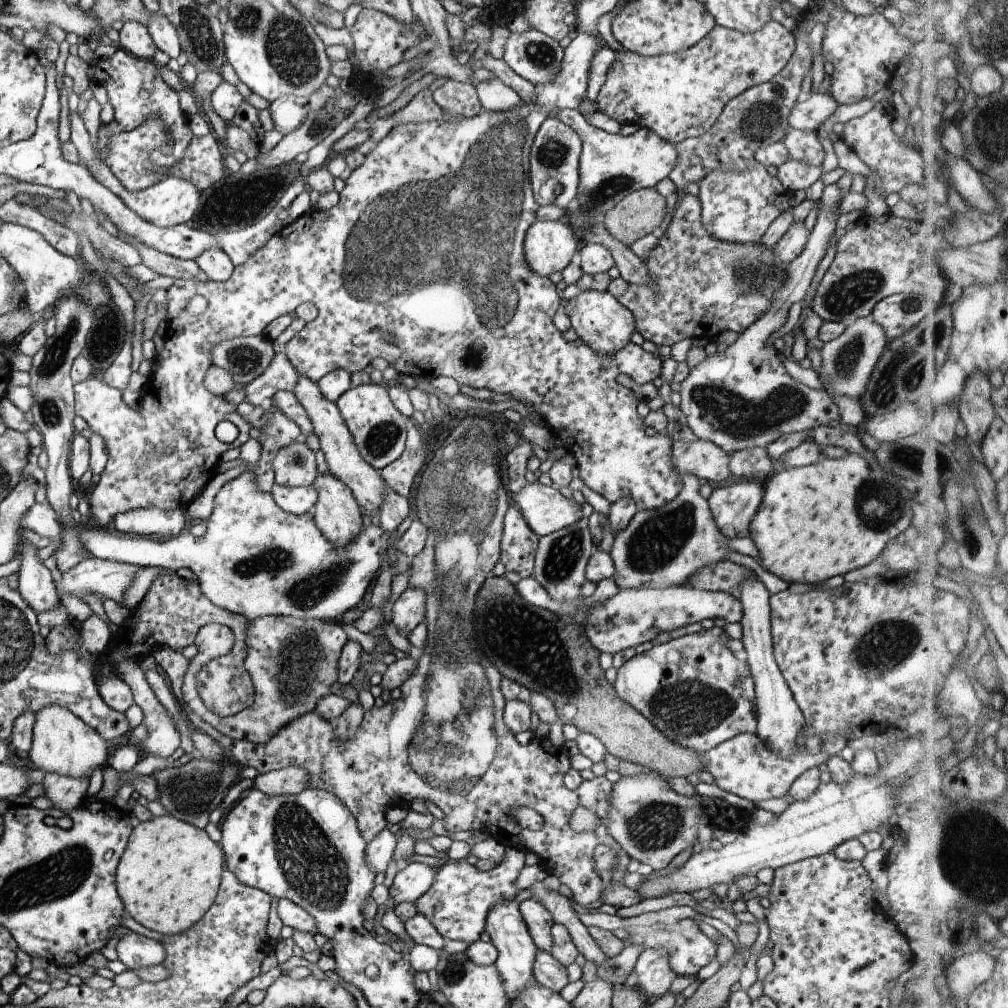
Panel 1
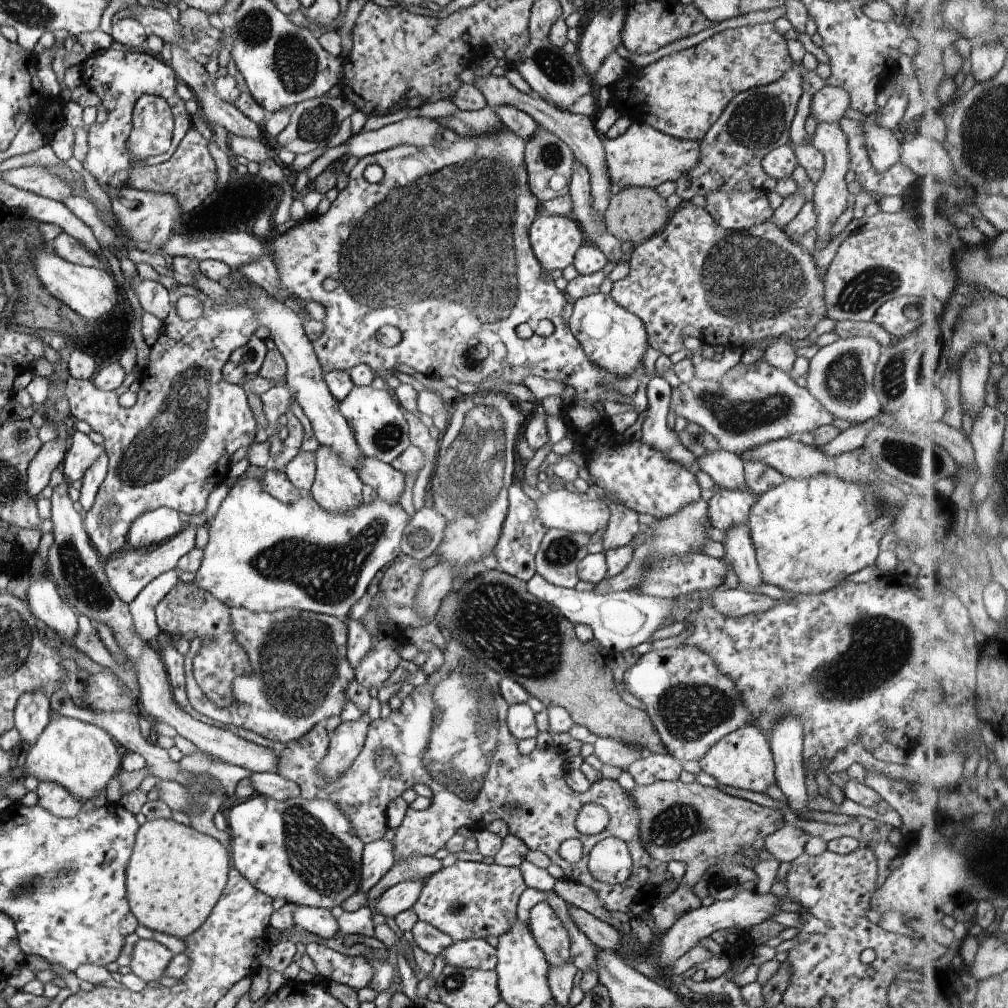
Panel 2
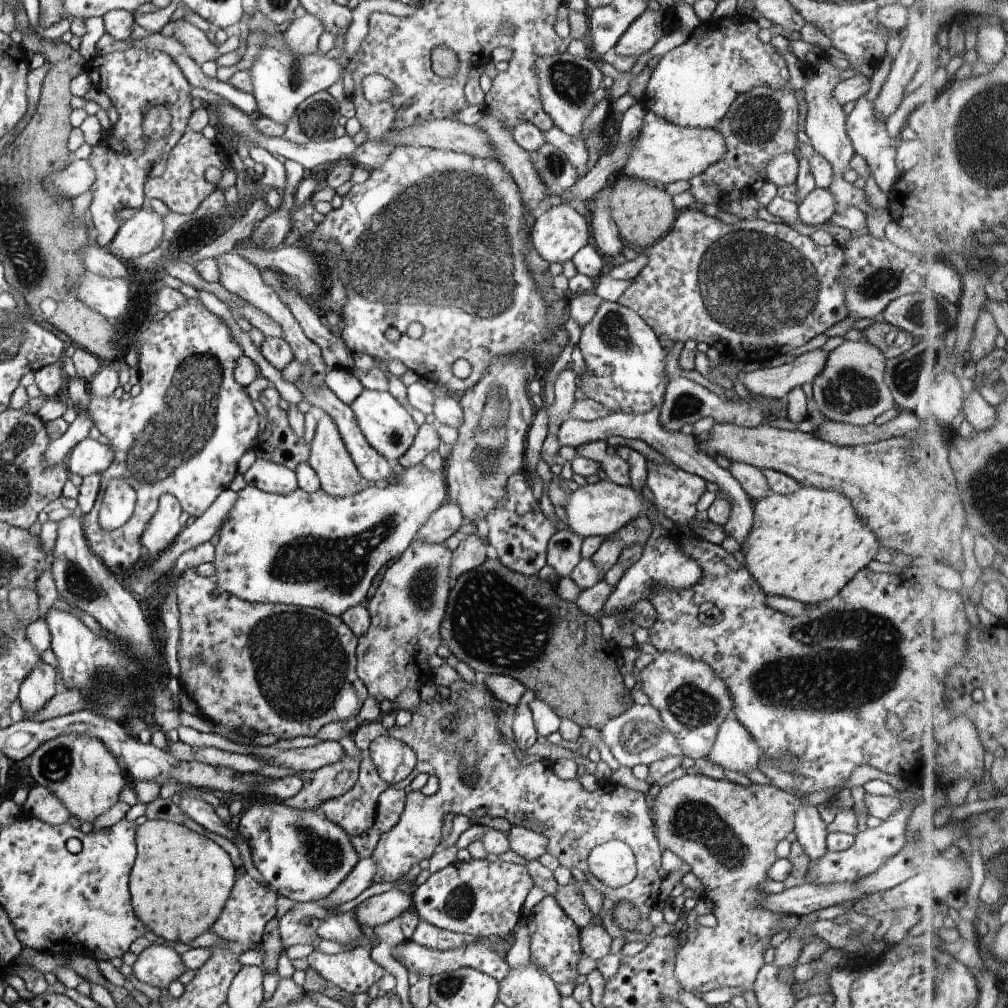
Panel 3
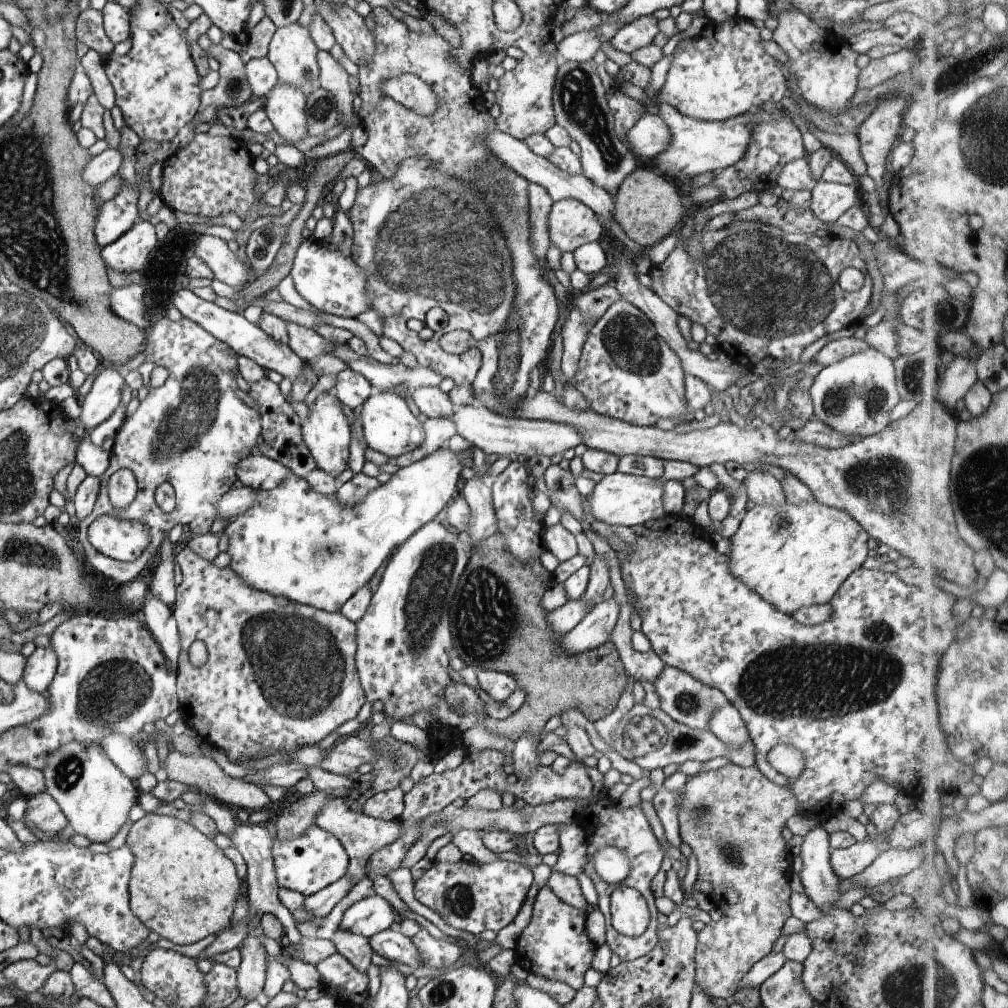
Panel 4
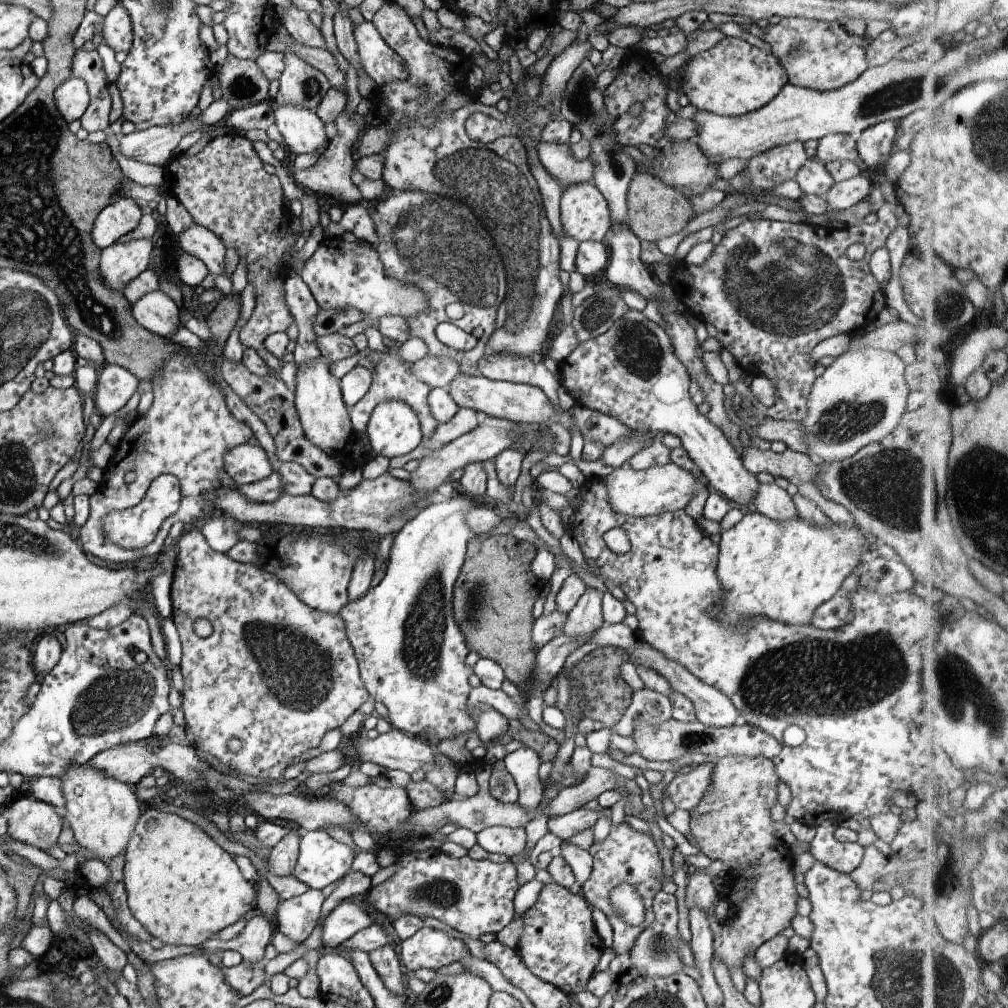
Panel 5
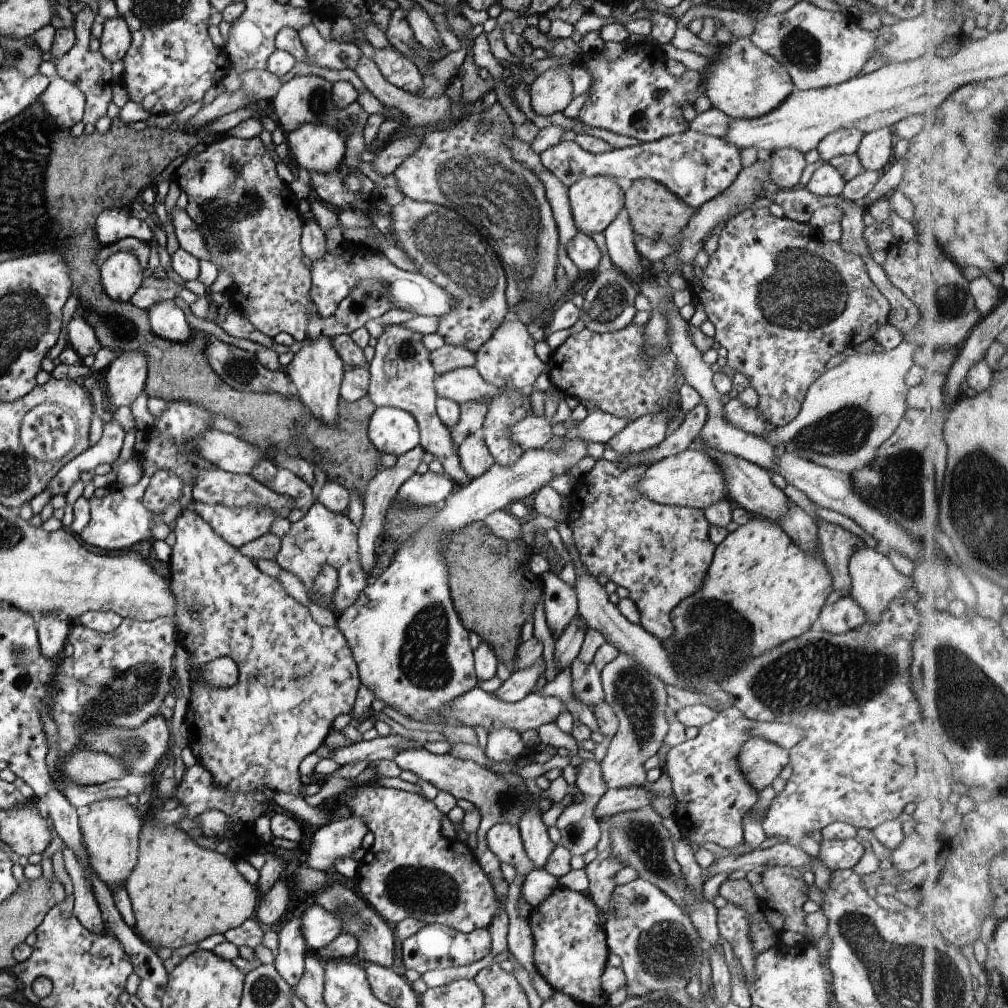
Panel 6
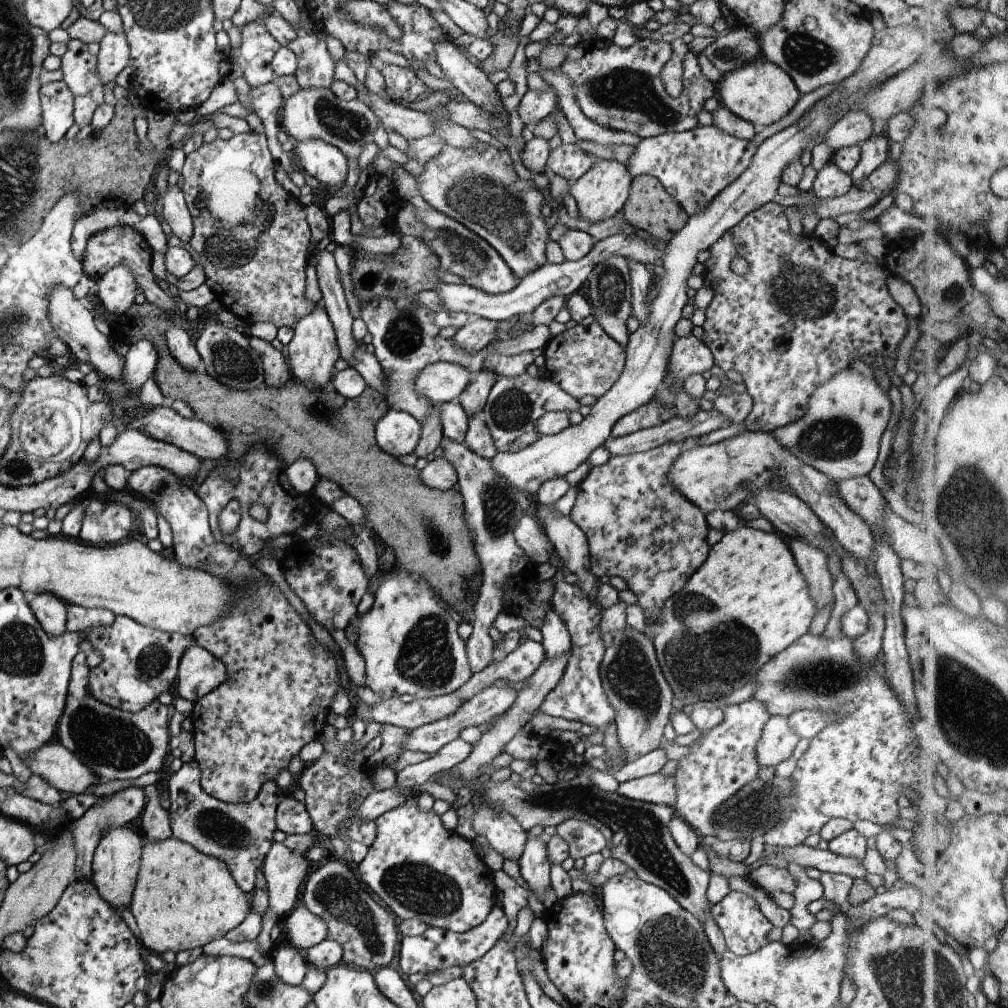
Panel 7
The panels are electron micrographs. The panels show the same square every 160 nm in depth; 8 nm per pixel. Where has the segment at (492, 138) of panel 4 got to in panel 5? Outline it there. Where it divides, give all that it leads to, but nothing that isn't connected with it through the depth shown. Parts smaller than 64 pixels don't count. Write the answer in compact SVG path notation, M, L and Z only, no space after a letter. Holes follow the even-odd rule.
M613 225L608 232L608 249L610 264L606 268L607 280L616 285L619 288L632 289L638 292L640 296L643 296L647 302L650 298L662 294L662 287L660 282L650 275L648 268L644 266L644 263L640 259L640 239L629 229L628 226L621 227L620 229L614 229Z

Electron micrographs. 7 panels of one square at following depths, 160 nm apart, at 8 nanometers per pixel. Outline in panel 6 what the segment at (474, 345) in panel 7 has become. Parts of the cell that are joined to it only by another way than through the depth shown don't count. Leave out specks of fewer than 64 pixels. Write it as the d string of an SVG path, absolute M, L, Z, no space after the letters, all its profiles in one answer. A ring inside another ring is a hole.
M446 343L430 353L430 360L436 375L443 375L464 367L474 367L476 353L465 346L454 346Z

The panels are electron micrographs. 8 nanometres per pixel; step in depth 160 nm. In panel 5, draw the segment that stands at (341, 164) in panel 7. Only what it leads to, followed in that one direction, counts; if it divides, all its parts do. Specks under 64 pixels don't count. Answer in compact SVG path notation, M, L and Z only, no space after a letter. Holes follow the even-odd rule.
M276 105L274 116L276 126L284 136L285 146L289 152L296 155L318 152L321 155L319 158L322 158L330 139L326 135L326 124L316 111L296 105Z

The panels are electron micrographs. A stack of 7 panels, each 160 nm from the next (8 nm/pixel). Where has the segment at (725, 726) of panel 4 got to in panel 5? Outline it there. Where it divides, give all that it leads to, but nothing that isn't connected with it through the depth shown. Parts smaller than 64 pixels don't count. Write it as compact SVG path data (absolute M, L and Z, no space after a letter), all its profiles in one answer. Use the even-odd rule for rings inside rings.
M644 640L637 647L629 648L626 652L629 654L629 661L634 665L642 665L646 668L654 669L671 684L671 688L674 691L687 696L693 702L698 721L709 727L722 728L734 725L734 721L739 715L739 710L734 706L730 698L716 687L702 682L697 676L690 673L684 665L680 665L678 661L670 660Z

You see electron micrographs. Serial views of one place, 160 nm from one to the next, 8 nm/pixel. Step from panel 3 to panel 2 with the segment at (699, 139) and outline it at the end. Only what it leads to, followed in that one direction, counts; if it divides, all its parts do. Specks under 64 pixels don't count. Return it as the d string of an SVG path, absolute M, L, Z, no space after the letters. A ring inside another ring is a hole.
M634 121L630 127L615 139L602 136L605 160L611 180L611 196L626 187L650 187L655 189L667 180L677 181L698 163L701 155L701 141L679 139L644 122Z

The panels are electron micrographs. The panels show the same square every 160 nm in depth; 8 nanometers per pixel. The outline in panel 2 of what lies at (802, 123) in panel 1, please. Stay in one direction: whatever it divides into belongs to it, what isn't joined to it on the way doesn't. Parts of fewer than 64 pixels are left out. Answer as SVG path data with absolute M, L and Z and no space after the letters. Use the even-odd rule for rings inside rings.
M825 84L821 90L813 92L810 114L818 120L818 123L839 122L848 107L850 95L847 90Z

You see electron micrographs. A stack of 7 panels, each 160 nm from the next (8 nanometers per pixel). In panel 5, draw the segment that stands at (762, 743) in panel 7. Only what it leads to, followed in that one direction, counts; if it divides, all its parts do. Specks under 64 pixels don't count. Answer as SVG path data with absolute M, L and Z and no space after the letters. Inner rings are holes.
M726 755L719 757L711 774L711 785L702 800L690 812L690 832L696 838L699 850L708 858L725 862L730 873L726 877L726 889L731 889L733 881L750 881L747 898L742 904L731 906L726 926L720 935L713 937L713 954L729 970L736 965L743 966L746 955L752 953L766 940L791 926L792 919L798 915L796 902L801 898L796 891L793 874L797 861L785 843L774 838L774 827L770 808L777 801L779 776L774 772L773 760L765 756Z

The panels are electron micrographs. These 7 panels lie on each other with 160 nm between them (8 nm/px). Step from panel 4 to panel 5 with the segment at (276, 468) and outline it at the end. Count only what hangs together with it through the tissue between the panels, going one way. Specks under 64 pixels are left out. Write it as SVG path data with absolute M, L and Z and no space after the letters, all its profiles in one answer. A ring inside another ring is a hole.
M248 441L225 454L223 470L240 487L265 479L274 472L266 451Z

